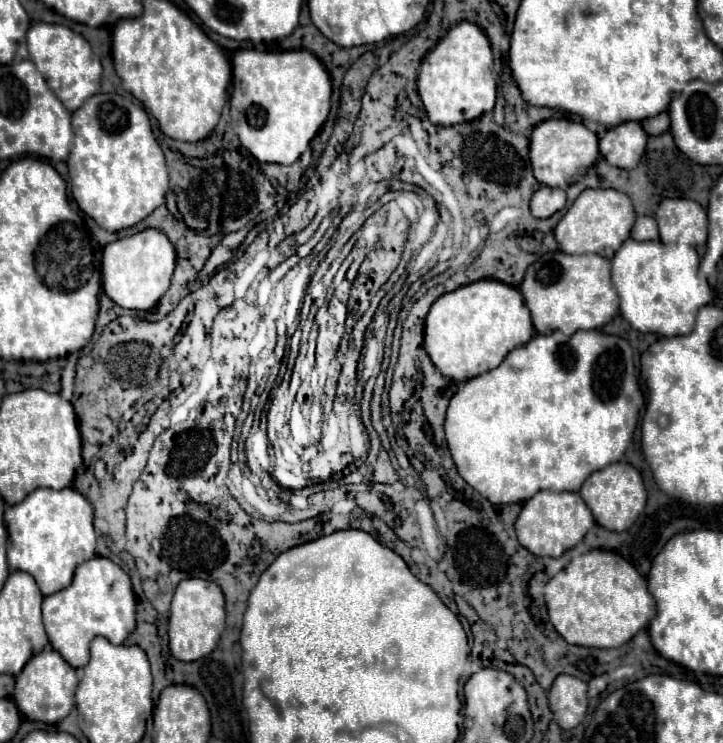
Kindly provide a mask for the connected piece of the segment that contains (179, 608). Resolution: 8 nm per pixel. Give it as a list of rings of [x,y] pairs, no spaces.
[[[187,578],[175,588],[169,610],[169,648],[177,660],[193,662],[209,656],[225,630],[225,598],[213,580]]]

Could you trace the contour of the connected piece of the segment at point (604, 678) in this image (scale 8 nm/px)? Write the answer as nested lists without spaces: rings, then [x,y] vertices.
[[[607,674],[593,676],[593,678],[589,680],[589,690],[587,690],[587,694],[589,694],[589,696],[599,696],[599,694],[607,688],[607,684],[609,684],[609,676],[607,676]]]

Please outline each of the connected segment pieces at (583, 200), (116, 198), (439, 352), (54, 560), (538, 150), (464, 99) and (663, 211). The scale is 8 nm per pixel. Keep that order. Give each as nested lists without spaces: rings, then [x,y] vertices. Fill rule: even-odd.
[[[589,188],[577,196],[573,206],[559,220],[555,228],[555,238],[565,254],[595,252],[605,258],[611,258],[619,250],[619,246],[629,238],[633,222],[635,222],[635,210],[627,194],[611,188],[609,190]]]
[[[95,94],[73,112],[75,142],[67,158],[71,194],[101,228],[117,232],[135,226],[165,202],[169,174],[145,110],[119,94]]]
[[[477,280],[443,294],[425,318],[425,350],[435,368],[451,380],[469,380],[497,368],[511,348],[535,334],[529,310],[517,288],[499,280]]]
[[[71,486],[63,490],[37,488],[21,504],[7,506],[5,526],[9,534],[9,570],[31,574],[45,596],[71,584],[75,566],[95,556],[97,538],[93,530],[93,506]]]
[[[551,118],[551,120],[539,122],[531,132],[531,142],[529,142],[531,168],[535,178],[545,186],[567,188],[571,182],[581,180],[585,172],[593,166],[597,156],[599,156],[597,136],[581,122]]]
[[[473,22],[455,24],[445,38],[423,58],[417,78],[419,96],[433,124],[451,126],[469,122],[495,106],[497,82],[493,74],[493,54],[485,32]]]
[[[667,198],[655,212],[659,236],[665,244],[705,244],[707,240],[707,212],[701,204],[689,198]]]

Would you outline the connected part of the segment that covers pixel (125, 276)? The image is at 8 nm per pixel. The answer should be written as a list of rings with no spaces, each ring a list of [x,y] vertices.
[[[145,228],[133,236],[115,240],[103,248],[103,290],[121,308],[149,310],[169,288],[175,258],[171,240],[157,228]]]

